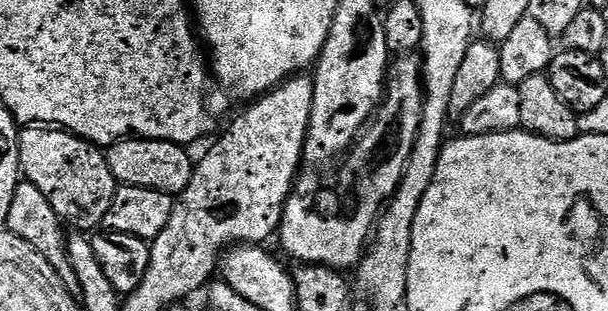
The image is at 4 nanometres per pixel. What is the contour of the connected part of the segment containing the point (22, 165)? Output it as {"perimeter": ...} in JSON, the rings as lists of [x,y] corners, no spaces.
{"perimeter":[[[23,127],[18,131],[20,132],[17,133],[19,173],[26,181],[33,183],[33,187],[37,187],[37,191],[41,191],[41,195],[45,195],[45,199],[49,199],[60,222],[67,227],[72,225],[75,231],[87,231],[83,229],[91,229],[94,225],[98,226],[107,211],[107,202],[111,200],[113,192],[111,173],[108,171],[104,154],[90,141],[84,141],[82,137],[68,133],[66,129]]]}

